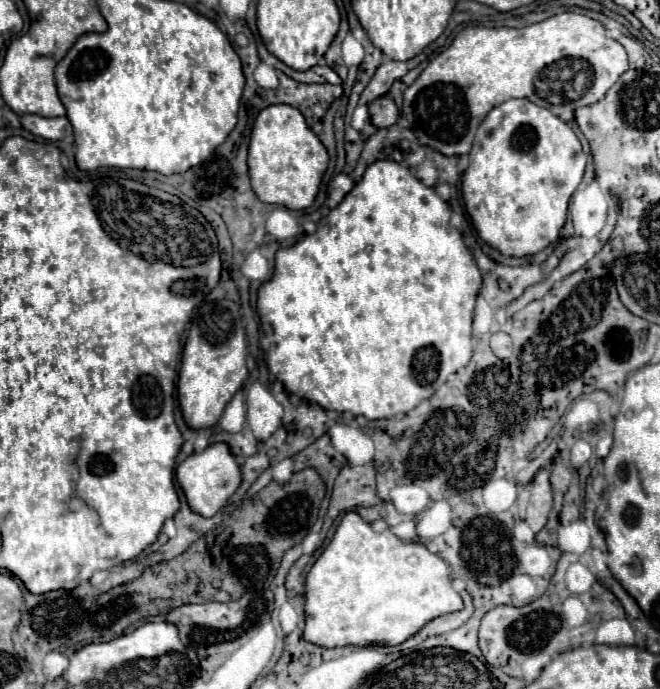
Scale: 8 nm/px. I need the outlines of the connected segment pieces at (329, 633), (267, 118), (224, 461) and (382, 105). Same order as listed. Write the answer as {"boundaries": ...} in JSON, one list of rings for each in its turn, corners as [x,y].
{"boundaries":[[[[350,511],[342,517],[330,545],[322,551],[322,555],[316,559],[316,563],[310,567],[308,575],[306,575],[306,597],[308,597],[308,603],[304,607],[306,613],[306,627],[304,627],[304,639],[314,643],[314,645],[320,645],[320,647],[346,647],[346,645],[360,645],[360,647],[366,647],[366,645],[374,645],[374,643],[380,643],[380,645],[400,645],[402,641],[406,641],[408,637],[416,635],[428,621],[440,617],[440,615],[446,615],[446,613],[452,613],[452,611],[458,611],[462,609],[462,597],[452,589],[452,571],[448,567],[448,563],[430,553],[422,543],[402,543],[390,529],[382,531],[382,533],[374,533],[370,523],[366,523],[358,513]]],[[[270,105],[260,111],[252,127],[248,147],[250,183],[260,201],[282,205],[292,211],[310,207],[318,193],[326,165],[328,153],[320,139],[310,131],[298,109],[290,105]]],[[[214,443],[206,447],[202,453],[190,455],[186,461],[182,461],[176,467],[176,481],[180,489],[184,491],[184,497],[188,501],[188,507],[204,517],[214,517],[222,505],[230,499],[230,495],[240,485],[240,467],[234,459],[234,455],[228,451],[228,445]]],[[[384,95],[384,97],[378,97],[374,99],[370,105],[368,105],[368,111],[370,111],[370,121],[374,127],[382,129],[382,127],[390,127],[396,123],[398,119],[398,107],[396,103]]]]}

